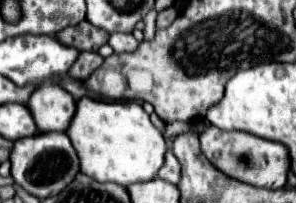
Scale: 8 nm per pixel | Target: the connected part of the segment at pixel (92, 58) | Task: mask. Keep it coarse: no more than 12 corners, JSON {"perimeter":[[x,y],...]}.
{"perimeter":[[80,52],[70,70],[76,80],[90,78],[104,58],[98,52]]}

